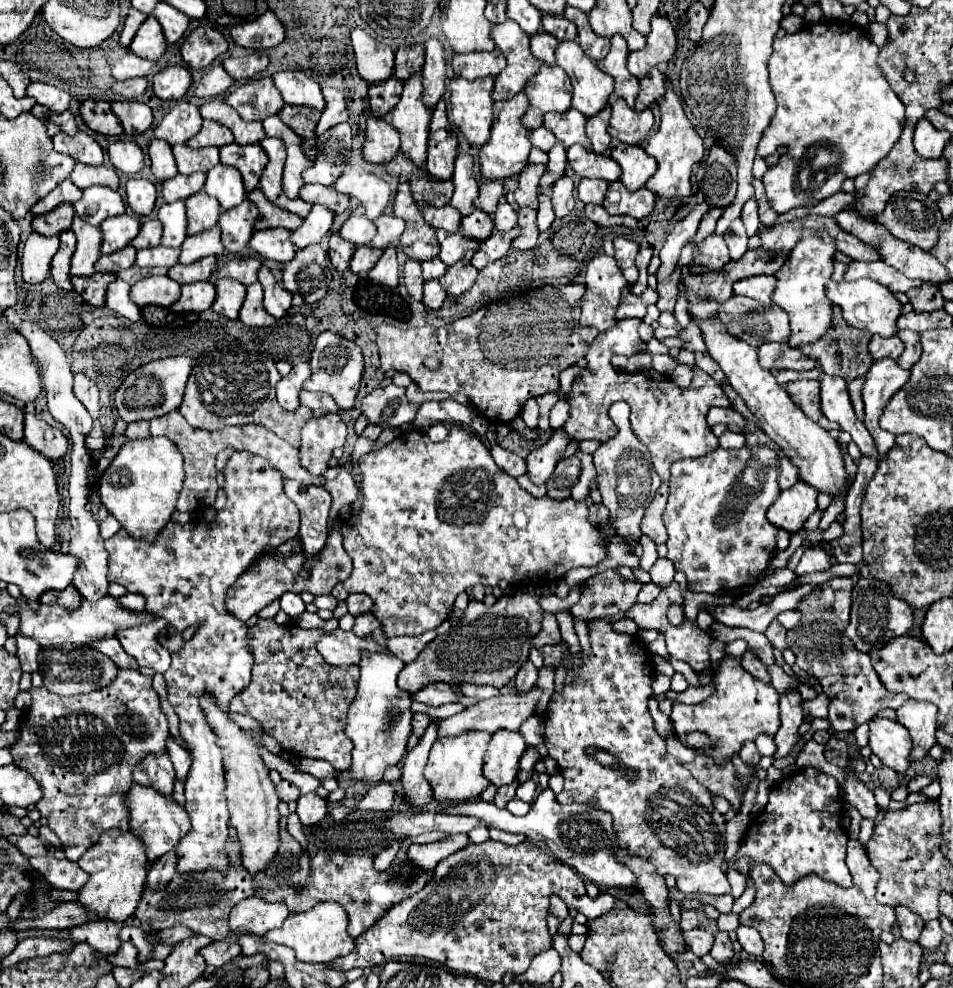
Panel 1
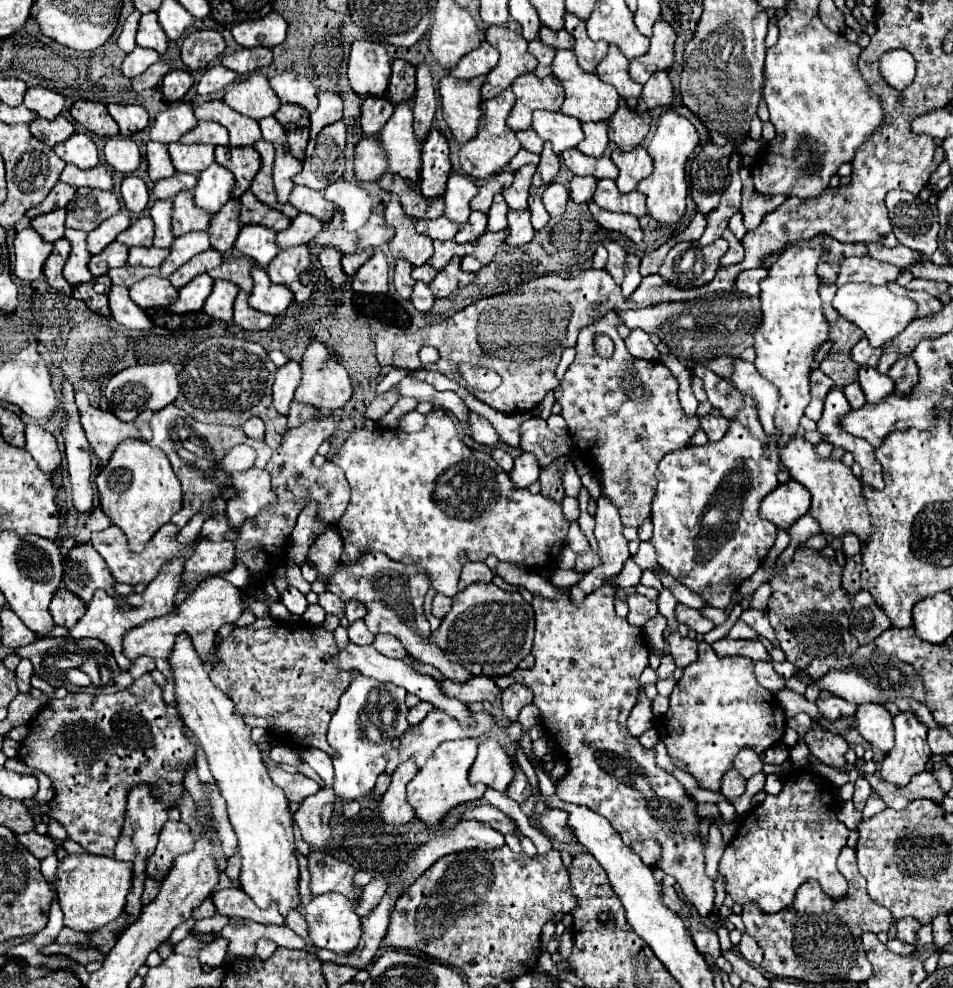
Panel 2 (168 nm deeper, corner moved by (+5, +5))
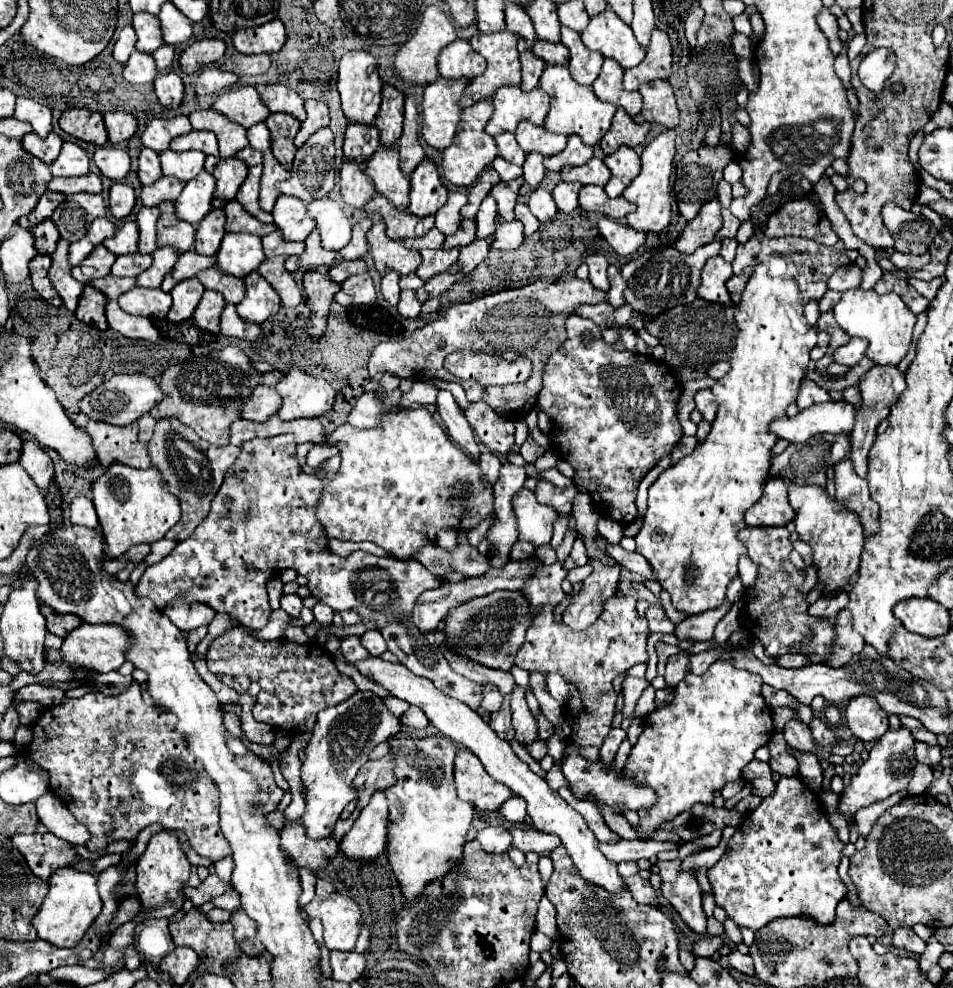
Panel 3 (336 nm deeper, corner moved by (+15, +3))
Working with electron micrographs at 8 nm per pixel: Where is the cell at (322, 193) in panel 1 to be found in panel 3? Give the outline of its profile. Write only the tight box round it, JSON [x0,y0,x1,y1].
[273,195,315,241]

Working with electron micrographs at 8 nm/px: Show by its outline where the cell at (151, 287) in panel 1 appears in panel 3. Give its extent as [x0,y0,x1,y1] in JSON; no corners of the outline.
[117,287,171,319]

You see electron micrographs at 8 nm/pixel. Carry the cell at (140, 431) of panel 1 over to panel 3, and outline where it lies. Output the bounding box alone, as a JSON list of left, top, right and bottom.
[137,413,157,443]

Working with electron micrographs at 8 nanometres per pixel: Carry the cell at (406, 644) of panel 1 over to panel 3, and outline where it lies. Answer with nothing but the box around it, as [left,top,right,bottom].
[361,631,387,657]

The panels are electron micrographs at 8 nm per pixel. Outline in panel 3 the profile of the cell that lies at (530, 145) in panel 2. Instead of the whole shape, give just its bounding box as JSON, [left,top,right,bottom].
[495,133,525,165]

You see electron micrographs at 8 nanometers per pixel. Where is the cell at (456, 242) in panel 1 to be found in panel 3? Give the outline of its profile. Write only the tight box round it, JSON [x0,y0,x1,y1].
[417,249,459,281]

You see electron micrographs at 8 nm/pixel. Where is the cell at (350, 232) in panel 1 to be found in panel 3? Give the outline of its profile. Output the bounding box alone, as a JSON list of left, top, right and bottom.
[285,231,335,273]

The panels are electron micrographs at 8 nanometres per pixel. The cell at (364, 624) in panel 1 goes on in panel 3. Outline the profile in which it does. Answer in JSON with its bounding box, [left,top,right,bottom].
[341,637,371,665]

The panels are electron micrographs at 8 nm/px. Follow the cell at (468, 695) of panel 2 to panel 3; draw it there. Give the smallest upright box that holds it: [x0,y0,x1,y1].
[481,683,503,713]

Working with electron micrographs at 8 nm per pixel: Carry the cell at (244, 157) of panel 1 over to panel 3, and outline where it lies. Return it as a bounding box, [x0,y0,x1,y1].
[205,157,247,209]

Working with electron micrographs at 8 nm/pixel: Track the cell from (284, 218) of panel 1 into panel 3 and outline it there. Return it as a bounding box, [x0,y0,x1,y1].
[225,199,277,237]

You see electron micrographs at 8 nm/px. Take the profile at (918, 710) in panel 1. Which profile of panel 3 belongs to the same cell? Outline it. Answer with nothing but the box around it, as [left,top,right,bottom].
[837,727,917,823]

